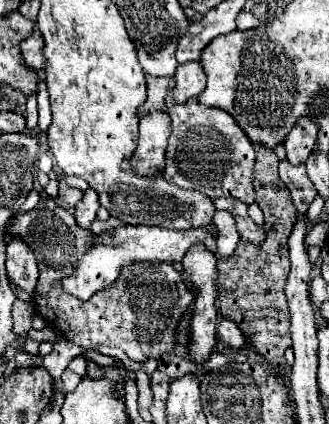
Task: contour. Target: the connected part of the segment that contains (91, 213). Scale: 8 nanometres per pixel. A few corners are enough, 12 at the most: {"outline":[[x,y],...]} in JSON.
{"outline":[[87,189],[73,213],[81,229],[89,229],[97,217],[99,197]]}

